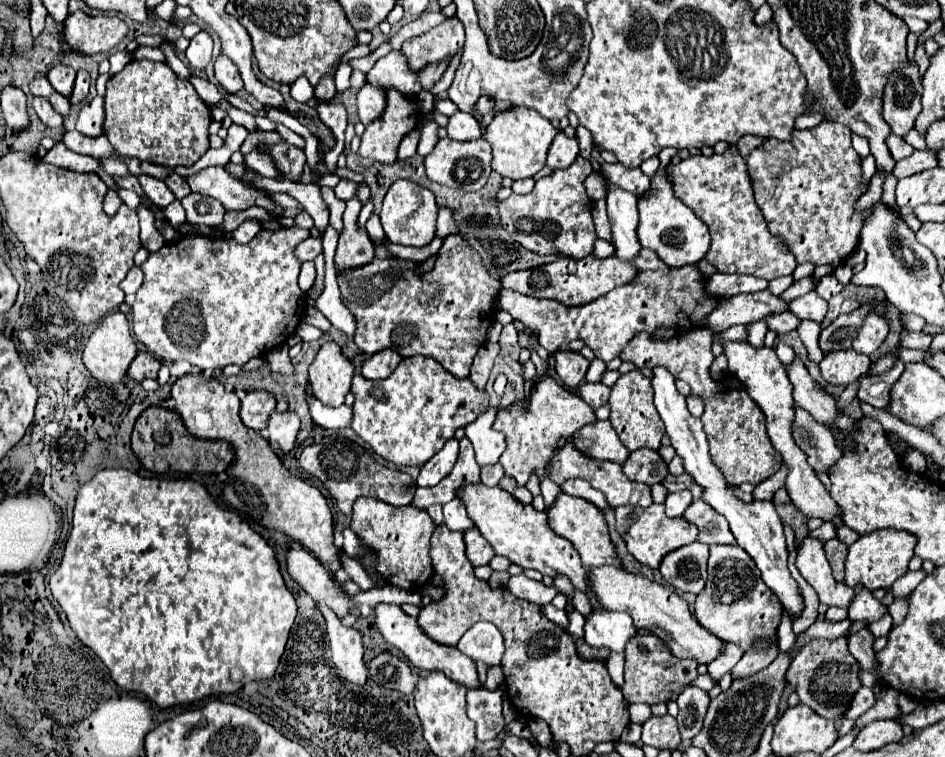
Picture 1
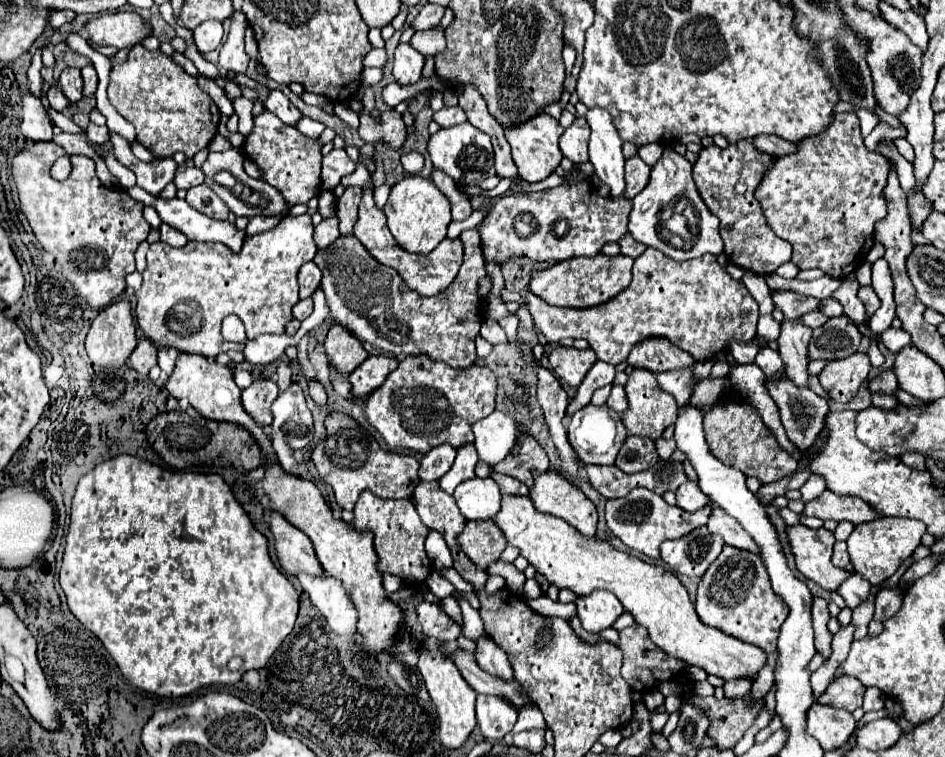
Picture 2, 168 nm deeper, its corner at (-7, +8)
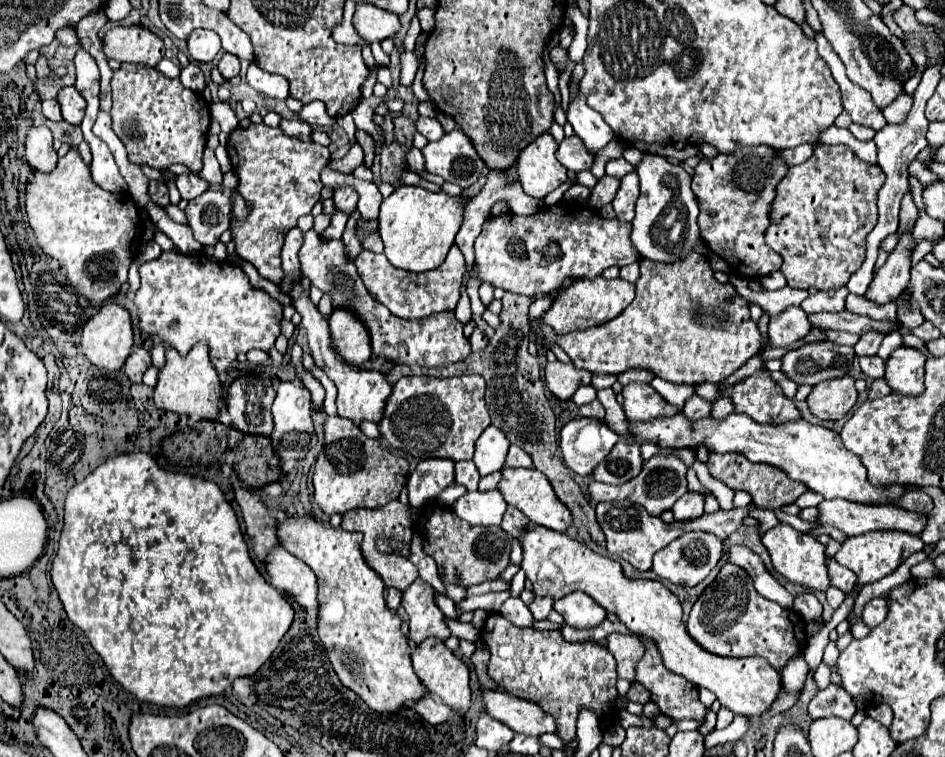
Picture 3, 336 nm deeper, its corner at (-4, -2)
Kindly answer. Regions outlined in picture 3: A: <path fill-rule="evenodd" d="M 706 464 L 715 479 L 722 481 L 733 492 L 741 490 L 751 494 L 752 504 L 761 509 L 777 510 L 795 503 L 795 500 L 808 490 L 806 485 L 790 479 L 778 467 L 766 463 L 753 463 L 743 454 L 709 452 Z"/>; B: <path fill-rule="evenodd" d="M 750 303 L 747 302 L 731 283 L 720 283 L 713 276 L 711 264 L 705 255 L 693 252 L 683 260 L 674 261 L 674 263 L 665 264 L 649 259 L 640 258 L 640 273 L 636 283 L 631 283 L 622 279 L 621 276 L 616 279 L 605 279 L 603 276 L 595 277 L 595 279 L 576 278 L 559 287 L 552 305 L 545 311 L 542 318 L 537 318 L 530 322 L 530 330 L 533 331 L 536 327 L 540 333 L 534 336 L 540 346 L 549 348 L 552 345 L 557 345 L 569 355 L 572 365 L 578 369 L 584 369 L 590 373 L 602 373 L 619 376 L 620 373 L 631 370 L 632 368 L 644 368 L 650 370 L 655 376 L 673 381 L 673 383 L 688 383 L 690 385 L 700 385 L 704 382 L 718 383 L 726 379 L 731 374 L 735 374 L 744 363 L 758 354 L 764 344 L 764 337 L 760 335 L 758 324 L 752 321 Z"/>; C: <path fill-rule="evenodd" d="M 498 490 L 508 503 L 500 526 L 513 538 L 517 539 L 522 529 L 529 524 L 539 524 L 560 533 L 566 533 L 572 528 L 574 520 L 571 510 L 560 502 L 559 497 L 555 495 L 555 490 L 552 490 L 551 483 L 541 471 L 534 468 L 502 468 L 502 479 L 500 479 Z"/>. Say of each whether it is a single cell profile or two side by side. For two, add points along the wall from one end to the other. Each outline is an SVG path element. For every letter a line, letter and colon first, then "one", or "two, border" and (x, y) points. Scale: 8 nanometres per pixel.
A: one
B: two, border (635, 284), (635, 293), (630, 303), (619, 314), (600, 324), (558, 334), (541, 319)
C: two, border (508, 504), (516, 506), (530, 523)

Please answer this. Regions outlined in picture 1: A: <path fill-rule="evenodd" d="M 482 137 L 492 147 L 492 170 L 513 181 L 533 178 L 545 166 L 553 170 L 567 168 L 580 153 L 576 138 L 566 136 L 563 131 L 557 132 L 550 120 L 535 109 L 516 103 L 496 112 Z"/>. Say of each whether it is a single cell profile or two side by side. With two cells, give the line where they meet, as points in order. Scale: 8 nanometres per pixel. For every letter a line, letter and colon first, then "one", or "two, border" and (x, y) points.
A: two, border (557, 132), (547, 149), (546, 165)

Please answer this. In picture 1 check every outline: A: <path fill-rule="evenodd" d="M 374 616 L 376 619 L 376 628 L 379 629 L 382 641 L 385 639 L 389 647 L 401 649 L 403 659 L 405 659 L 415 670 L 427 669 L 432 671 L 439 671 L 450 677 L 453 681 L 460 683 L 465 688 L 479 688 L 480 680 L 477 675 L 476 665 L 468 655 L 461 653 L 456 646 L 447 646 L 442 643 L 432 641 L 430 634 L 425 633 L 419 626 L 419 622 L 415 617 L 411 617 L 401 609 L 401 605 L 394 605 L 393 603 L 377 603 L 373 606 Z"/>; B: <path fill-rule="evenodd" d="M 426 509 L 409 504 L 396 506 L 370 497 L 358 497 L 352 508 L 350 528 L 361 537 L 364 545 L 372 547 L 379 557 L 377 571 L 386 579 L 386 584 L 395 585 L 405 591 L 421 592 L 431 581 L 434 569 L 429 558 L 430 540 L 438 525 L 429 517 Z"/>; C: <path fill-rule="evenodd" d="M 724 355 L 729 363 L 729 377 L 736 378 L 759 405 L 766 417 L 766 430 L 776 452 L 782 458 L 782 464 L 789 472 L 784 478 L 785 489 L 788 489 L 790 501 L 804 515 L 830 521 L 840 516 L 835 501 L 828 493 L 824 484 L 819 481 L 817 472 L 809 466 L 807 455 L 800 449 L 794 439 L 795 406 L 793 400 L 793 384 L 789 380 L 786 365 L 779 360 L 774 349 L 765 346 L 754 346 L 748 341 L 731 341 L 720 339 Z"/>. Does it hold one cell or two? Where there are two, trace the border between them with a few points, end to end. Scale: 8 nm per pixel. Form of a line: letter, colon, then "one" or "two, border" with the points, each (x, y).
A: one
B: one
C: one

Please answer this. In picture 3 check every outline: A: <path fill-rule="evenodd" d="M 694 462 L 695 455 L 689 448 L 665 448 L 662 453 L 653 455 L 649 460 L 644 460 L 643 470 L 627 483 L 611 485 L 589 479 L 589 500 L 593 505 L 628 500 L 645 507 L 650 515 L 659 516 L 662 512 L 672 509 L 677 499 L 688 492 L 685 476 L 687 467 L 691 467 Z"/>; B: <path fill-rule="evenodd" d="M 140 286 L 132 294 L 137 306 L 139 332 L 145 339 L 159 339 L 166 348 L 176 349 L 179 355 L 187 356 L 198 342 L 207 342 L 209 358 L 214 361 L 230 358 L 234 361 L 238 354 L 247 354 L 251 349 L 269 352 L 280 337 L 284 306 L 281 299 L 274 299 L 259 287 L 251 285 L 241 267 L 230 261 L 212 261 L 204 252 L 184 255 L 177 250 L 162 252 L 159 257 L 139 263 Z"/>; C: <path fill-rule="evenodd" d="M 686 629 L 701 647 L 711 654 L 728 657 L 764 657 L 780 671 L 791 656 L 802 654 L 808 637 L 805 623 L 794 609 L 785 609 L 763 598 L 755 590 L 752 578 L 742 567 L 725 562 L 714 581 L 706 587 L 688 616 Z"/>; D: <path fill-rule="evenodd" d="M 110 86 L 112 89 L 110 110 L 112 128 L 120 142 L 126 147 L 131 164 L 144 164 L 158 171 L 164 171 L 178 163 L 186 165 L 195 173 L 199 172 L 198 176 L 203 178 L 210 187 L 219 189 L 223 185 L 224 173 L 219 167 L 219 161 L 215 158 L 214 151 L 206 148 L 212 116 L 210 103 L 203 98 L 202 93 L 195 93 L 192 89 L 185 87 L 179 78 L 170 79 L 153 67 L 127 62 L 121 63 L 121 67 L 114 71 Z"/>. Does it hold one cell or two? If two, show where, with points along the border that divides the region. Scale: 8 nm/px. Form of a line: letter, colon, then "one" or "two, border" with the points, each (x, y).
A: two, border (662, 453), (677, 456), (686, 467)
B: one
C: one
D: two, border (206, 148), (201, 157), (202, 166), (197, 171)

